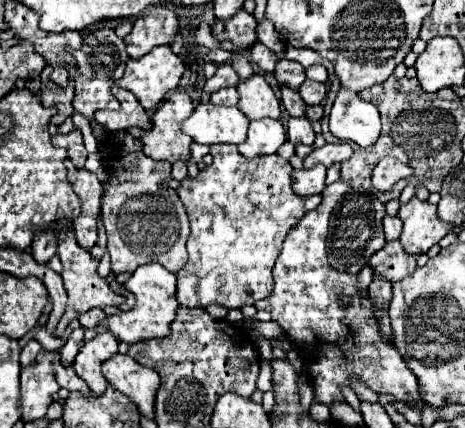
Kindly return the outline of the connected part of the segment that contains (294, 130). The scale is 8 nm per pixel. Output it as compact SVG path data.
M291 118L287 124L287 140L291 144L313 144L315 132L307 118Z

